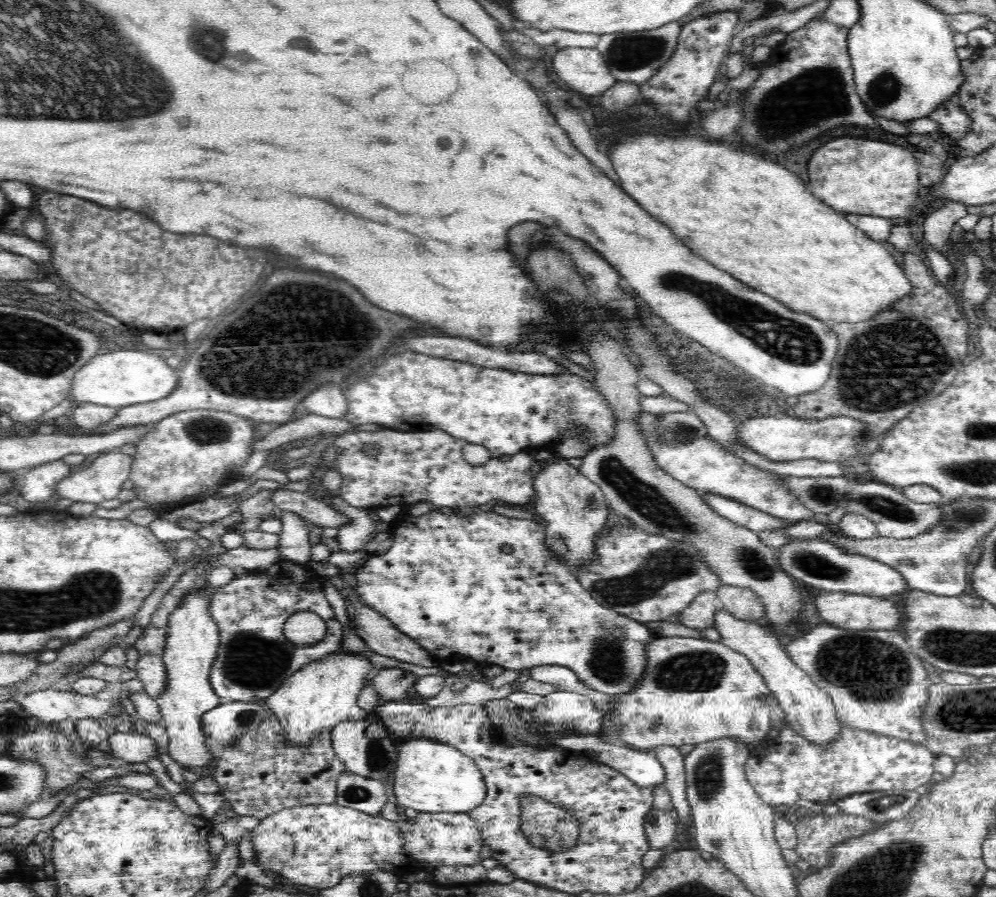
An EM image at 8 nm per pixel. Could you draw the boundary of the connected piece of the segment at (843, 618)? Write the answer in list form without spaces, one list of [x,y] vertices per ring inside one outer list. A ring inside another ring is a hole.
[[[828,592],[828,594],[817,595],[816,608],[824,622],[846,631],[866,631],[868,629],[896,631],[903,614],[898,612],[899,607],[894,606],[894,602],[890,602],[890,600],[892,598]]]

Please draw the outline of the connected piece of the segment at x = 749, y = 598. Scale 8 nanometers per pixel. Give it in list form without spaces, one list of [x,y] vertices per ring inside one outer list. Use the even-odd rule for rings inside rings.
[[[722,585],[717,592],[723,608],[734,617],[752,623],[760,622],[760,618],[766,618],[766,612],[759,602],[759,597],[752,590]]]

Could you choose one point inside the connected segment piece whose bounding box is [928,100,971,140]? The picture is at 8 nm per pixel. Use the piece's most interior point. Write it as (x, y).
(953, 120)

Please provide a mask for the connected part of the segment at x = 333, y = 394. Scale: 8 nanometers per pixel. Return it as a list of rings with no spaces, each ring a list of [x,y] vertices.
[[[335,382],[330,384],[322,384],[318,386],[312,394],[308,394],[296,410],[298,414],[318,414],[318,416],[326,416],[326,418],[341,418],[342,414],[348,412],[348,401],[343,393],[343,388]]]

